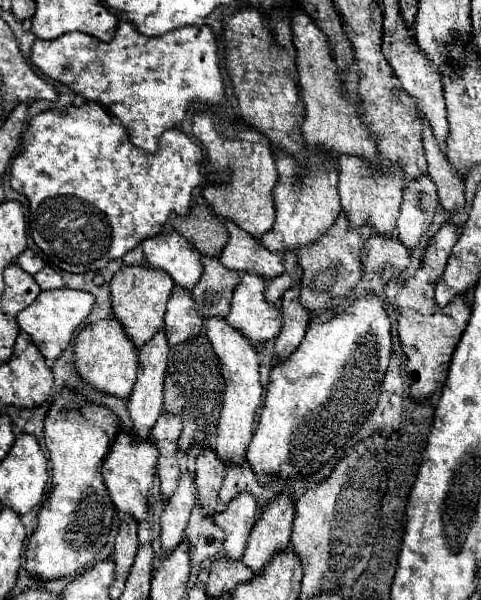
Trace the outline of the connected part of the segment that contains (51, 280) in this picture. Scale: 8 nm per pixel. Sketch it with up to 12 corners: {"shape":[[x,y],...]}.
{"shape":[[51,265],[35,275],[43,291],[65,287]]}

